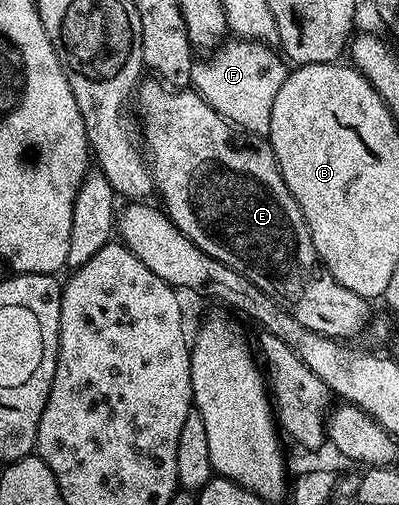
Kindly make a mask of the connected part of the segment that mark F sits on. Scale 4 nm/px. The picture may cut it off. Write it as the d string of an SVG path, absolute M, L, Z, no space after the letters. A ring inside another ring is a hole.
M246 37L232 40L232 43L224 42L207 57L212 59L192 66L191 82L200 97L209 101L209 105L213 105L213 109L217 109L217 113L235 124L236 128L252 135L266 136L273 117L273 97L277 97L281 85L285 85L288 64L278 50L270 51L272 48L268 44Z

